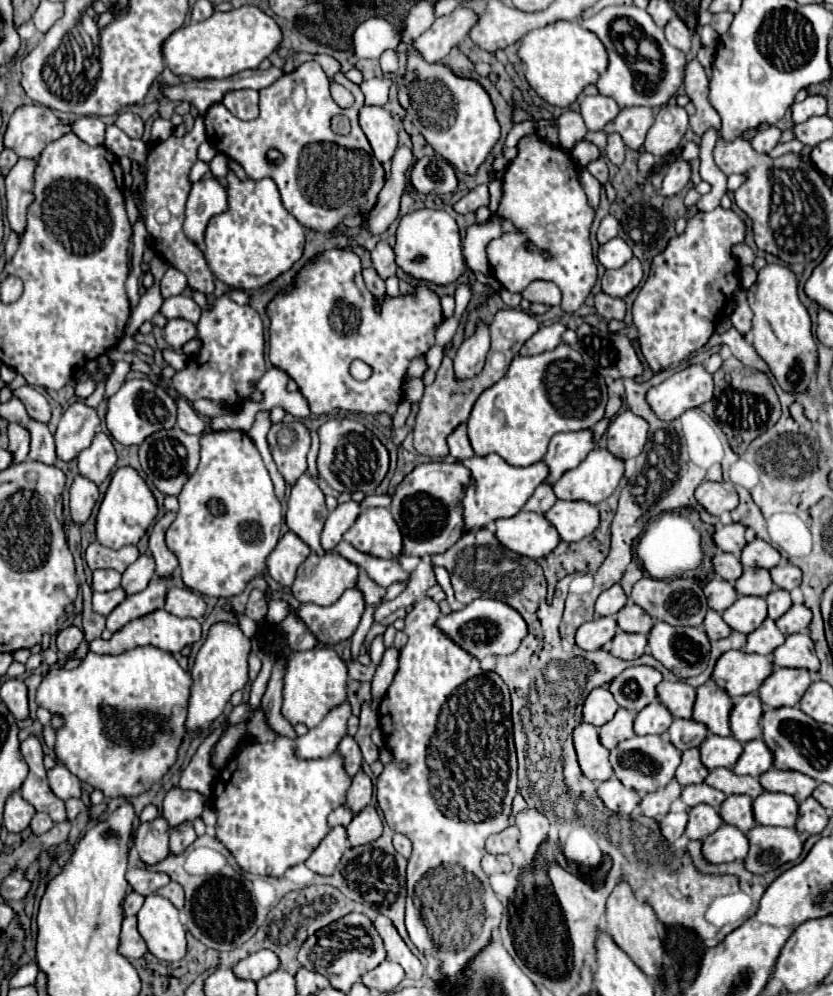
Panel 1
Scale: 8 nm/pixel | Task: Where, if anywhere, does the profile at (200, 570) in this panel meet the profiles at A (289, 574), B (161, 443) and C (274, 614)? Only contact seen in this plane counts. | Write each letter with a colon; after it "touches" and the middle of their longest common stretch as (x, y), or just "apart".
A: touches (270, 553)
B: touches (198, 462)
C: apart

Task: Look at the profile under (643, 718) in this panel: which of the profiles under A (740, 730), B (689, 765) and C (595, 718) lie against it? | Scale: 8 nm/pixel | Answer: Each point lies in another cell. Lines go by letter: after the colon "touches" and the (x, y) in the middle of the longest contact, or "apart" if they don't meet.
A: apart
B: apart
C: apart

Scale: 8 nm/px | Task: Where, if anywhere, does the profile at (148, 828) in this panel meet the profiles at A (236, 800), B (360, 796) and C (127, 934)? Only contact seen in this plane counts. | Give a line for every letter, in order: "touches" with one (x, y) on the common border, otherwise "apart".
A: apart
B: apart
C: apart

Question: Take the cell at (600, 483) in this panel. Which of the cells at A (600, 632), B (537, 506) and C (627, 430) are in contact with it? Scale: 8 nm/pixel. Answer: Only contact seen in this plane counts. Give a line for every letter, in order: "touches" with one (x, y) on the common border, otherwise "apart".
A: apart
B: touches (554, 492)
C: touches (614, 455)

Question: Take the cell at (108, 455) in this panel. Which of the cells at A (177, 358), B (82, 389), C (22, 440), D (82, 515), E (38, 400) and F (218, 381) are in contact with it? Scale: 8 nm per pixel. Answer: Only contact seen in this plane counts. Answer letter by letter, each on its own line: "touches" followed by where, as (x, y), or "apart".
A: apart
B: apart
C: apart
D: touches (89, 479)
E: apart
F: apart

